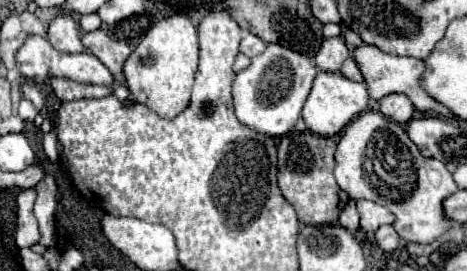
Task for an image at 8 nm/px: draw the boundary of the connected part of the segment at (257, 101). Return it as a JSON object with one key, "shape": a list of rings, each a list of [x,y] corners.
{"shape":[[[268,43],[266,51],[252,57],[250,65],[234,77],[232,97],[238,121],[248,129],[270,137],[282,137],[290,133],[294,123],[300,119],[302,105],[312,89],[316,73],[318,69],[308,55],[276,43]]]}

